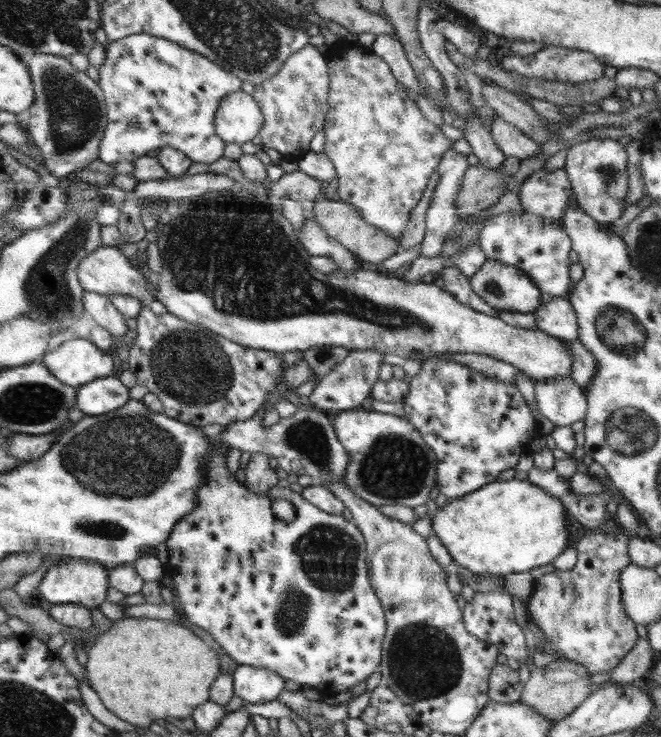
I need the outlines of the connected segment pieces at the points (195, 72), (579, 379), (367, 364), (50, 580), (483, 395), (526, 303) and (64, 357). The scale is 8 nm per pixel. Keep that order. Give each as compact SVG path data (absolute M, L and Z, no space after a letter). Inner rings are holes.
M131 34L117 41L109 41L105 47L105 61L98 68L98 82L105 96L107 111L107 125L98 147L100 160L112 166L146 156L151 150L164 146L186 154L194 163L211 164L223 157L226 143L214 131L214 116L224 97L241 90L242 79L201 54L152 34Z
M557 338L569 348L572 355L571 377L574 383L586 394L586 388L597 373L597 362L593 354L577 339L563 340Z
M355 349L334 367L328 374L321 376L318 386L312 390L311 396L300 402L300 405L307 405L322 410L325 413L338 412L360 407L366 398L370 397L374 384L379 380L378 372L383 364L384 353L376 349Z
M64 557L59 564L49 567L44 577L40 578L37 589L52 605L72 603L87 606L89 610L98 609L106 601L107 590L110 586L107 569L95 561Z
M432 355L422 361L422 370L412 377L409 392L404 400L405 418L422 435L426 444L435 452L437 458L437 487L440 494L449 500L460 498L498 481L504 470L514 469L518 458L524 453L532 453L530 444L533 439L544 434L539 422L532 417L528 402L521 396L518 388L510 384L480 374L464 362L452 362L442 355Z
M488 259L474 276L469 277L472 290L484 302L496 309L504 309L505 311L518 311L523 313L535 312L541 305L540 289L535 282L518 267L504 264L500 261Z
M77 337L47 352L40 362L64 385L78 388L110 375L114 368L110 352Z

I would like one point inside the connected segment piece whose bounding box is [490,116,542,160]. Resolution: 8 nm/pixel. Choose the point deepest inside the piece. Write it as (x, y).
(512, 142)

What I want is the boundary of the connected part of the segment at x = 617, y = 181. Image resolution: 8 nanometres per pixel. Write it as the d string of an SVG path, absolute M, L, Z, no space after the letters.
M593 139L569 148L565 162L563 170L570 180L579 208L605 227L620 218L629 189L625 147L616 140Z

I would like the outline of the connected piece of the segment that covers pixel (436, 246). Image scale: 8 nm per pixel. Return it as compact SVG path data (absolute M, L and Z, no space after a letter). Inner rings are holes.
M448 150L440 161L436 171L440 175L440 180L432 194L432 200L426 211L426 229L424 241L421 243L422 257L434 258L441 255L442 246L447 236L453 230L458 218L456 214L455 198L457 197L460 185L469 168L467 156L458 154L454 150Z

